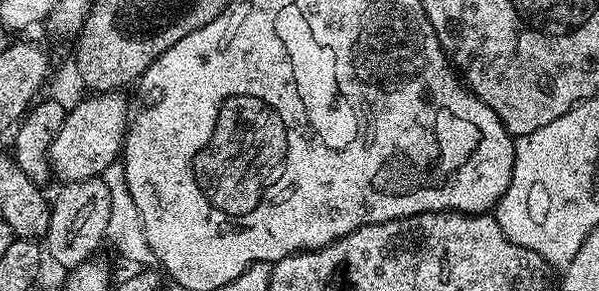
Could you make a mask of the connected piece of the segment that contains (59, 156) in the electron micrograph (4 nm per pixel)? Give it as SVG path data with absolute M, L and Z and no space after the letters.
M97 92L93 98L85 98L77 107L70 109L65 123L55 138L49 153L52 173L62 179L62 183L78 182L83 178L101 176L112 162L122 157L125 136L129 132L131 113L125 103L124 93Z

